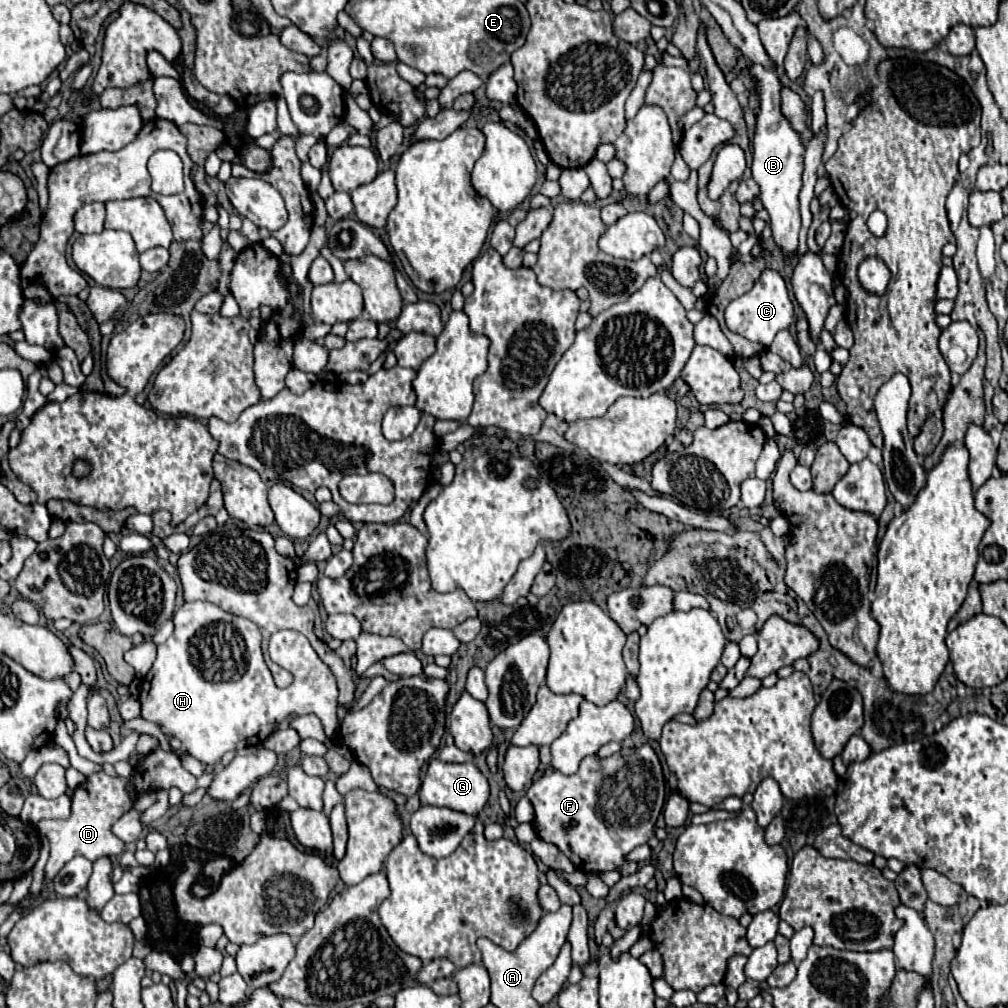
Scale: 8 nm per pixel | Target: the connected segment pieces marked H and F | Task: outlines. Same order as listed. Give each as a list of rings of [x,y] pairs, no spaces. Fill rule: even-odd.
[[[207,601],[183,603],[175,611],[175,631],[165,643],[157,645],[157,659],[143,681],[143,691],[139,693],[139,701],[141,701],[141,715],[161,725],[163,733],[173,733],[181,741],[181,745],[205,765],[205,773],[207,769],[213,771],[225,753],[263,743],[273,731],[277,731],[279,723],[289,721],[295,715],[307,715],[307,713],[319,715],[329,739],[333,739],[339,727],[339,719],[337,719],[339,705],[335,691],[331,699],[331,715],[323,715],[325,699],[321,697],[321,691],[319,697],[317,693],[307,695],[307,689],[299,687],[295,681],[287,689],[275,687],[261,653],[259,627],[253,621],[231,615]]]
[[[651,745],[623,747],[607,759],[585,757],[575,775],[549,771],[527,789],[535,807],[533,827],[543,841],[561,849],[583,873],[619,869],[625,855],[645,845],[665,805],[665,777]]]

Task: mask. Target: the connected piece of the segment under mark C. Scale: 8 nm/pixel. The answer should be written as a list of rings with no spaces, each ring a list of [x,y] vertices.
[[[763,269],[761,277],[755,281],[755,287],[729,303],[725,309],[725,323],[733,333],[769,347],[775,335],[793,323],[793,305],[789,301],[783,277],[773,269]]]

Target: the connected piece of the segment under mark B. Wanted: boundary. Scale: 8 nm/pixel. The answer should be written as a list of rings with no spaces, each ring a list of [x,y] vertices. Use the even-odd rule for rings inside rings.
[[[751,65],[751,73],[759,79],[761,85],[761,113],[757,115],[757,129],[753,137],[753,179],[761,187],[761,203],[769,213],[769,223],[773,231],[773,239],[777,247],[793,259],[799,249],[799,189],[801,189],[801,173],[803,173],[803,153],[805,145],[801,143],[799,135],[791,129],[787,119],[781,115],[781,101],[779,89],[781,81],[775,71],[767,71],[761,65]]]

